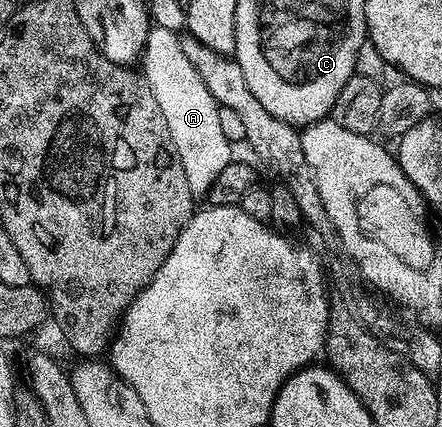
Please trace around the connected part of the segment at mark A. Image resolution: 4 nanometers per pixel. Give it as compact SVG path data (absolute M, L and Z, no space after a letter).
M151 26L140 71L156 97L156 105L160 105L160 113L164 113L164 121L168 121L168 133L184 165L184 177L188 177L188 189L195 197L205 196L212 181L220 177L220 169L232 161L232 144L220 130L218 102L208 93L208 85L200 81L188 57L184 57L179 36L172 29Z

